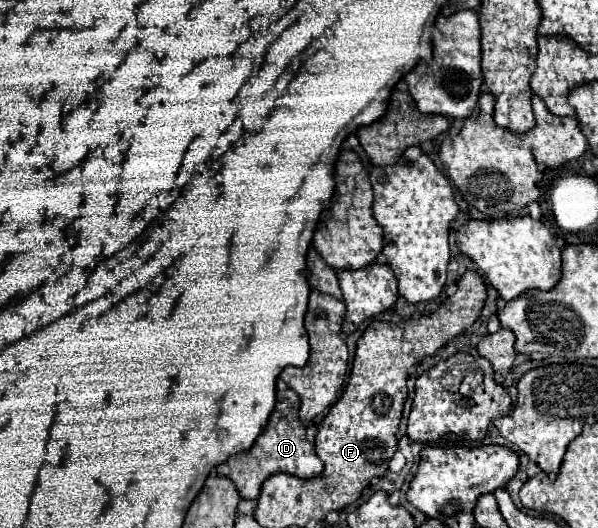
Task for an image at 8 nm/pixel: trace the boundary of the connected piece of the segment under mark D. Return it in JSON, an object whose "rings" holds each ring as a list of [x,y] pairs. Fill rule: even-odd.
{"rings":[[[291,389],[279,391],[275,409],[263,435],[259,435],[249,451],[229,457],[215,471],[219,477],[229,477],[237,485],[237,491],[243,499],[257,499],[263,481],[275,473],[289,473],[301,479],[317,477],[323,471],[323,461],[317,457],[313,443],[305,437],[305,425],[299,419],[299,397]]]}

